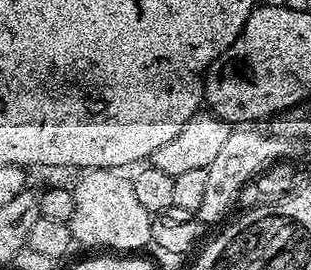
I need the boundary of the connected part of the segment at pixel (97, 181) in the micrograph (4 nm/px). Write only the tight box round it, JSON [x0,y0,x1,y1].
[71,167,152,253]

